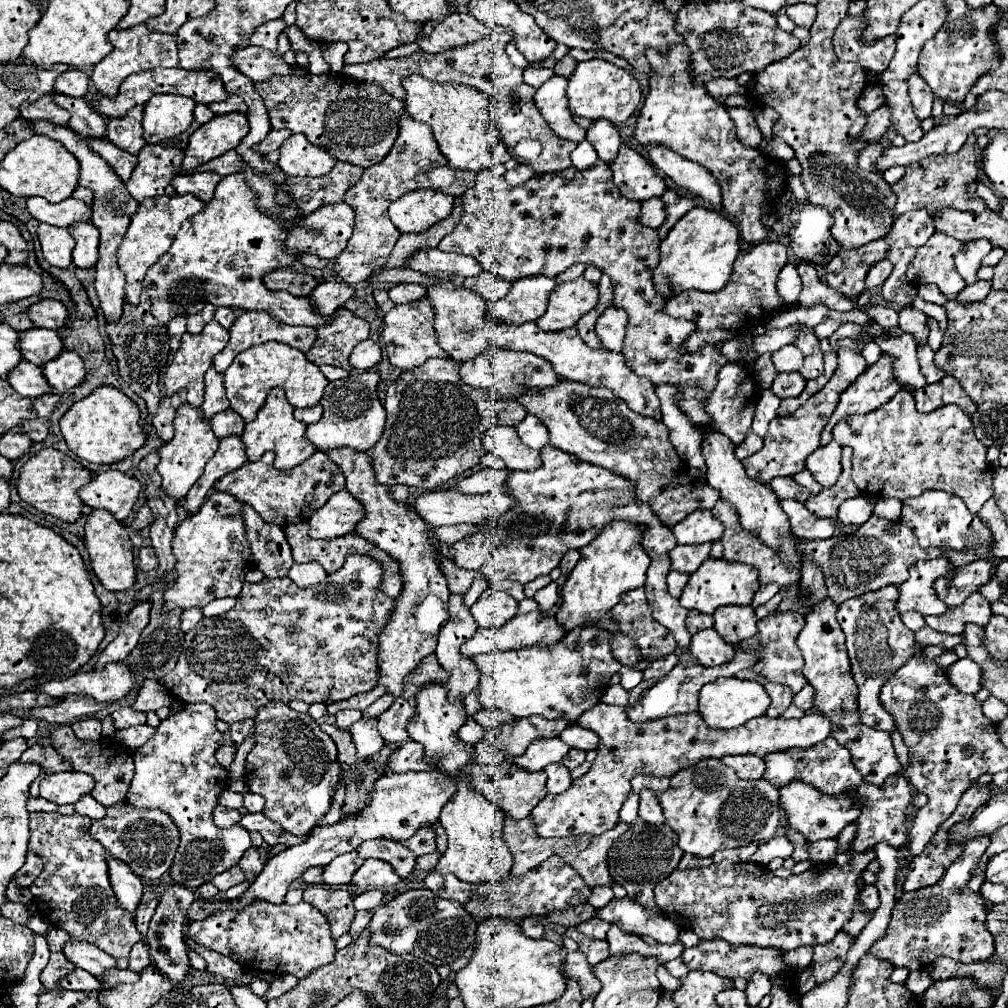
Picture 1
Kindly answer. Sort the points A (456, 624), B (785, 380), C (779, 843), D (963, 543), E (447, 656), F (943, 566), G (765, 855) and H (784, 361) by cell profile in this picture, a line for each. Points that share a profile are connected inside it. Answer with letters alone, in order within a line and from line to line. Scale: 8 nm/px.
A E
B
C G
D
F
H

